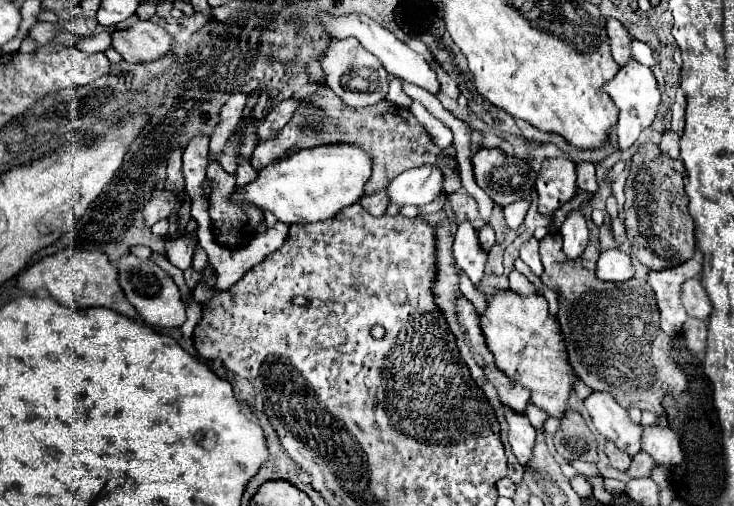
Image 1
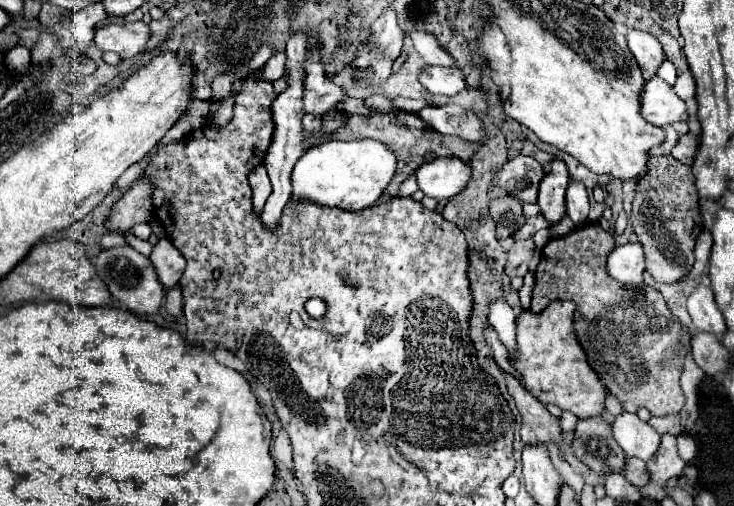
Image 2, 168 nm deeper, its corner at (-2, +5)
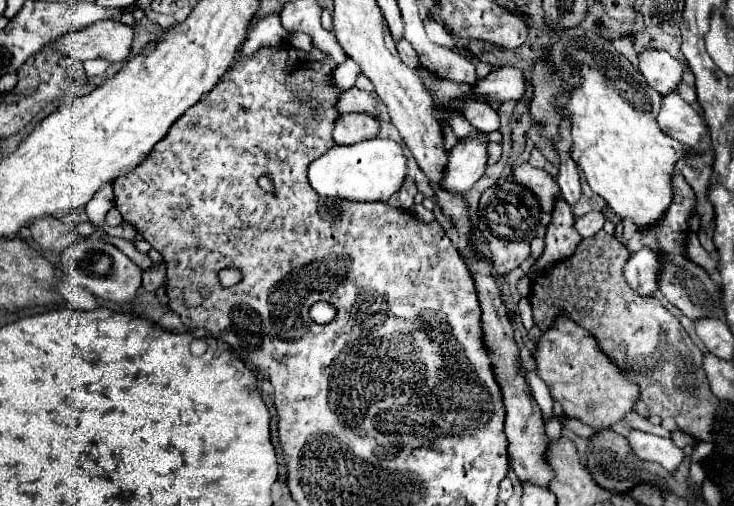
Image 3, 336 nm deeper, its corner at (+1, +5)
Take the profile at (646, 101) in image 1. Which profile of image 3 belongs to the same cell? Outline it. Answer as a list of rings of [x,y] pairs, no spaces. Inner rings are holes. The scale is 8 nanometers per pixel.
[[[678,93],[664,97],[658,123],[664,133],[688,147],[696,147],[708,133],[704,119]]]

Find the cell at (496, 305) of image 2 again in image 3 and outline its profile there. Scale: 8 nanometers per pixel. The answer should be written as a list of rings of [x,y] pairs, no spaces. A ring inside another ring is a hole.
[[[528,371],[528,385],[532,385],[532,393],[542,409],[542,417],[544,419],[552,419],[554,417],[554,411],[552,411],[552,397],[550,397],[550,391],[546,387],[546,383],[536,375],[536,371]]]

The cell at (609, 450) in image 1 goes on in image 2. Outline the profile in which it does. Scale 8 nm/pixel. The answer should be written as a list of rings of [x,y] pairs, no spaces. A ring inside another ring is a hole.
[[[627,457],[623,475],[625,475],[627,481],[629,481],[631,485],[635,485],[635,487],[643,487],[643,485],[649,481],[649,473],[647,473],[645,461],[641,461],[641,459],[633,459],[633,457]]]

